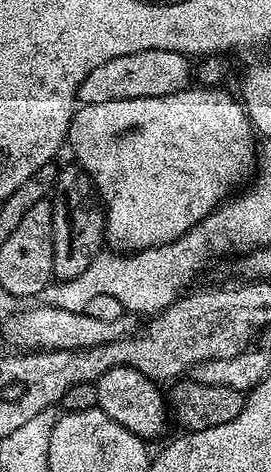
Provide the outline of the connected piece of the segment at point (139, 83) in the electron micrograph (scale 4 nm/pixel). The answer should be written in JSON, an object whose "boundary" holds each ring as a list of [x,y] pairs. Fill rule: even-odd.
{"boundary":[[[148,49],[140,53],[128,53],[124,57],[112,57],[112,61],[104,61],[104,65],[99,65],[84,77],[84,81],[78,90],[77,102],[79,104],[100,105],[100,101],[128,101],[136,97],[164,97],[174,95],[178,91],[187,90],[192,83],[192,63],[185,55],[179,51],[169,51],[168,49]]]}

